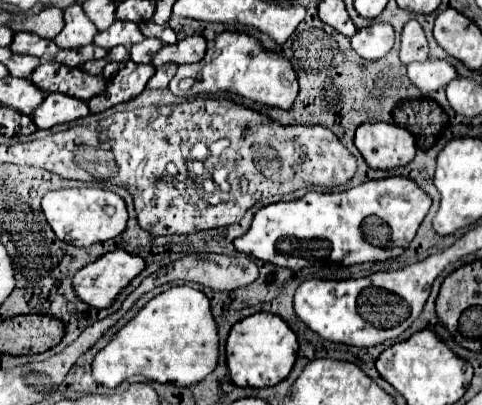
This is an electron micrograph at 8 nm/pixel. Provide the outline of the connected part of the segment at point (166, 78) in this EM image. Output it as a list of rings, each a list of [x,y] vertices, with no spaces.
[[[174,63],[156,67],[154,77],[148,81],[148,89],[164,89],[164,87],[168,87],[168,83],[170,83],[170,79],[174,77],[176,69],[178,69],[178,65],[174,65]]]

